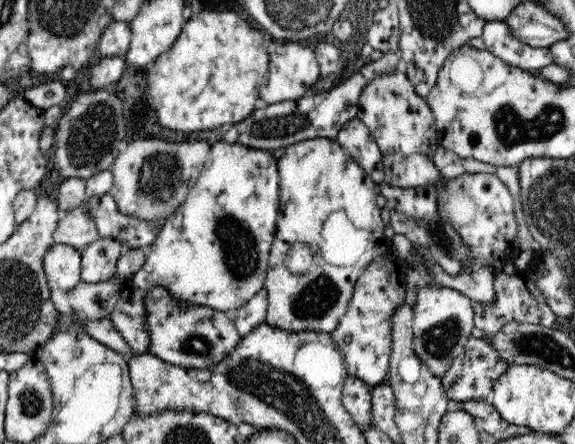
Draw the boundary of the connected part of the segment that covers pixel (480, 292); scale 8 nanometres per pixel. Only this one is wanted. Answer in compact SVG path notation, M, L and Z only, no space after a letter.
M440 265L431 268L440 287L448 287L465 294L473 302L492 302L494 300L493 269L486 267L473 273L450 275Z

